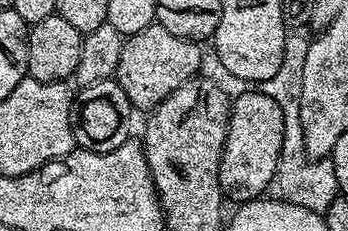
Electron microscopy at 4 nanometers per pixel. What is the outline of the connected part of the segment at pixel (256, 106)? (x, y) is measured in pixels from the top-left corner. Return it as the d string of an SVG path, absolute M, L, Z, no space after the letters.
M261 91L234 96L230 105L230 125L220 158L220 186L227 201L257 200L266 187L275 183L277 162L284 143L284 114L275 98Z

